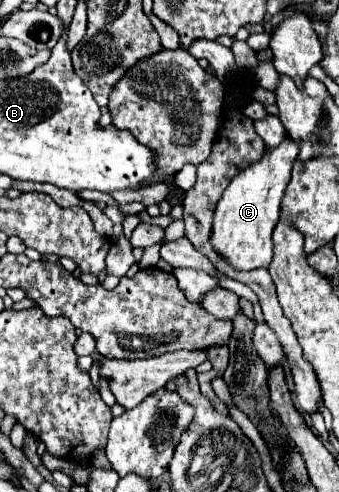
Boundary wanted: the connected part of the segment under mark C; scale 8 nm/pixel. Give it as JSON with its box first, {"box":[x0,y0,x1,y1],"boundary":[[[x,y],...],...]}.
{"box":[210,139,298,271],"boundary":[[[286,139],[276,149],[268,147],[264,159],[260,159],[260,163],[248,165],[248,169],[238,173],[226,187],[222,199],[218,201],[210,243],[214,251],[236,271],[252,271],[270,265],[274,247],[272,231],[280,217],[280,201],[288,185],[288,177],[296,155],[298,149],[292,139]]]}

